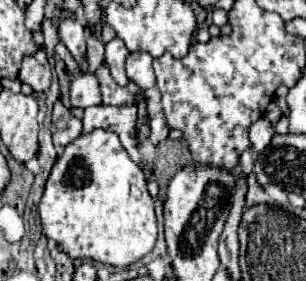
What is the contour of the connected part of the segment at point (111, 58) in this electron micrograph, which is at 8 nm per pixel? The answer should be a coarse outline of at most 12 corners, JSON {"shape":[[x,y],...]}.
{"shape":[[120,38],[106,44],[106,66],[126,86],[124,60],[130,52]]}

